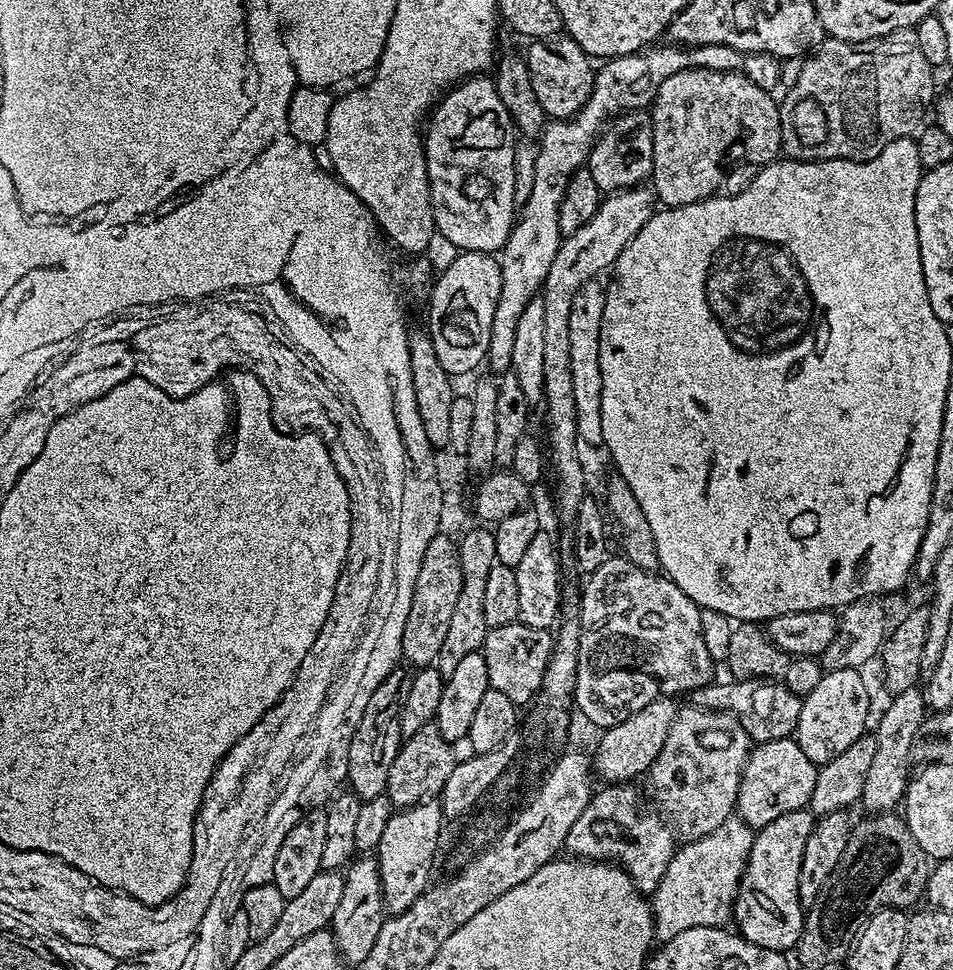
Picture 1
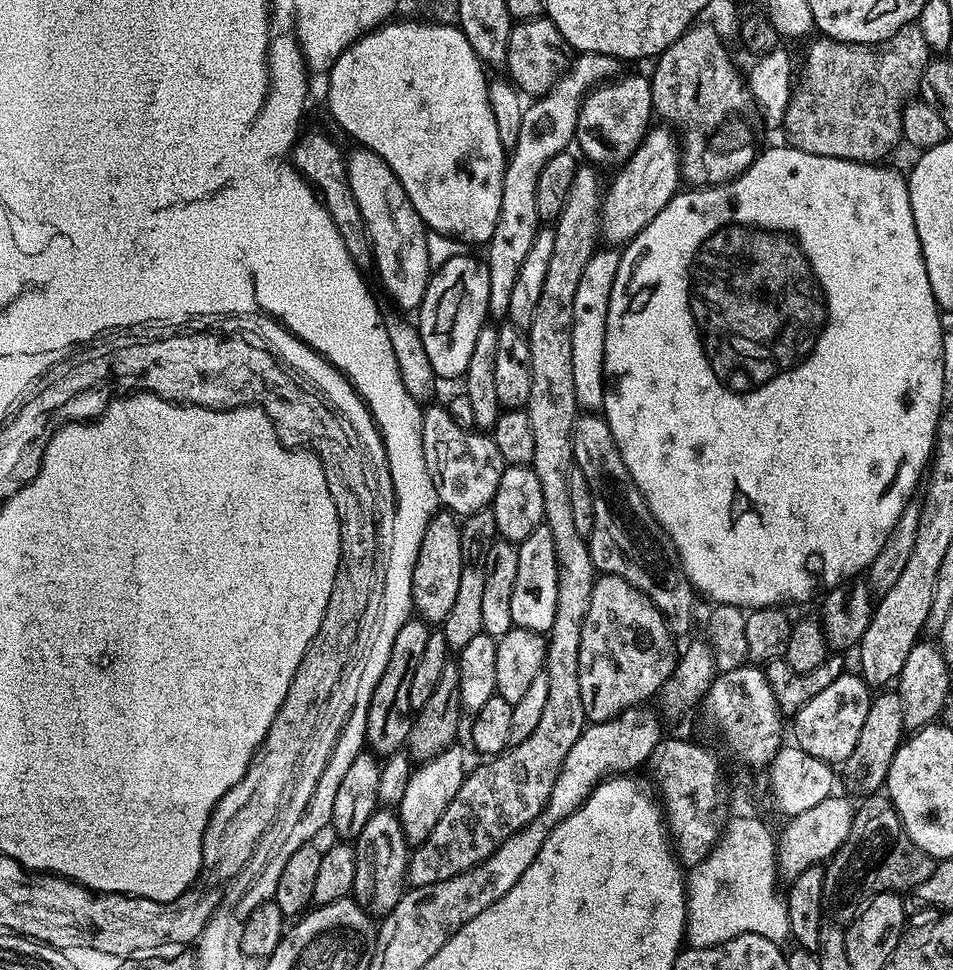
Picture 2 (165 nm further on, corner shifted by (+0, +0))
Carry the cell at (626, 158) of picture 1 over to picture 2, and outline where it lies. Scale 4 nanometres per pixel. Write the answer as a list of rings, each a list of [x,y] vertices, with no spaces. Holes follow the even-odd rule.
[[[647,75],[618,78],[600,85],[590,92],[578,114],[575,143],[580,144],[579,155],[593,165],[616,164],[622,166],[644,141],[654,120],[652,107],[652,81]]]

